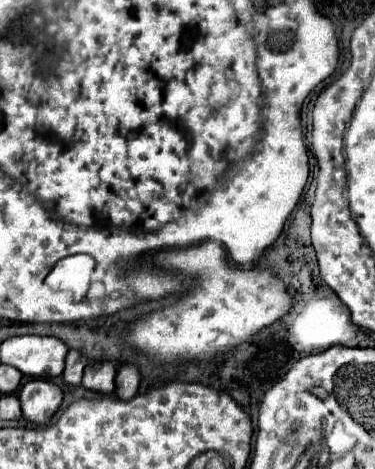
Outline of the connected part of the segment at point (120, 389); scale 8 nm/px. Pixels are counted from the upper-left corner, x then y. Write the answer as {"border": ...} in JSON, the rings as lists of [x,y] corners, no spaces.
{"border":[[[124,365],[116,375],[116,395],[124,401],[132,399],[140,385],[140,371],[136,365]]]}

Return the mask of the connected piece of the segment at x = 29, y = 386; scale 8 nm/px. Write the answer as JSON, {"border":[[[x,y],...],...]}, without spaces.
{"border":[[[32,379],[18,391],[24,417],[38,425],[46,425],[50,421],[50,417],[58,411],[62,397],[62,389],[46,379]]]}

